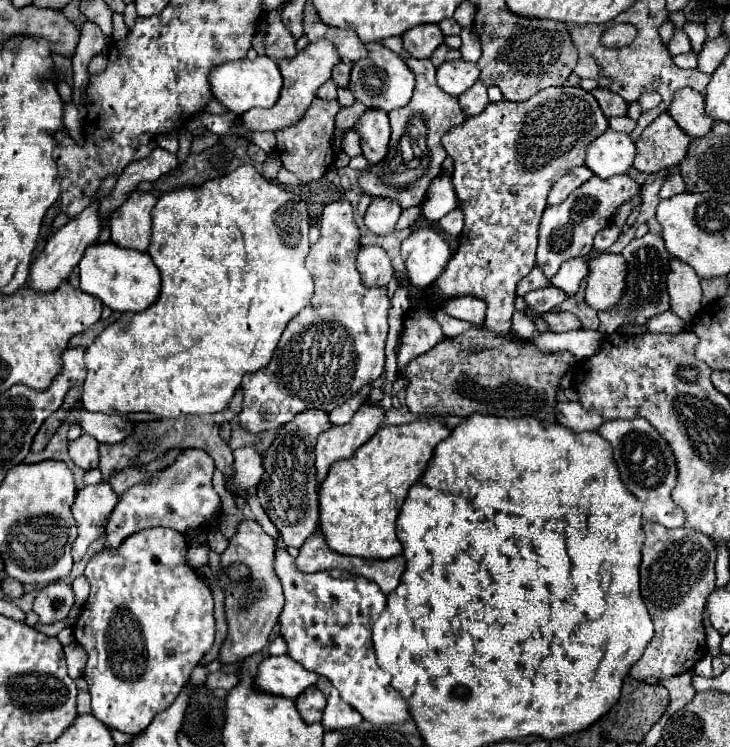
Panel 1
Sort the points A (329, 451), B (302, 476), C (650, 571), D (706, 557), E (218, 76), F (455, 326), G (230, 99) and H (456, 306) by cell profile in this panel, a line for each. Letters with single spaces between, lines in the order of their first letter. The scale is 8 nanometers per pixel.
A
B
C D
E G
F
H

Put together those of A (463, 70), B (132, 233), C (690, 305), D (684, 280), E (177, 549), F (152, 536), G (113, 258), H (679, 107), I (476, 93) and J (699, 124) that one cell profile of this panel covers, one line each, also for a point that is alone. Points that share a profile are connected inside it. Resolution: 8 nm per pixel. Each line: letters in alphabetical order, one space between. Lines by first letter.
A
B
C D
E F
G
H J
I

